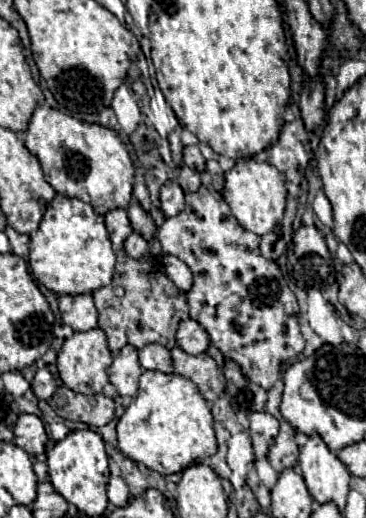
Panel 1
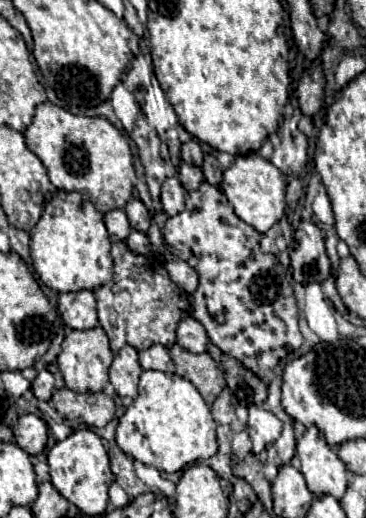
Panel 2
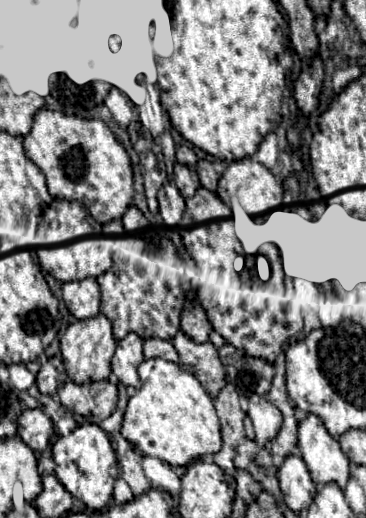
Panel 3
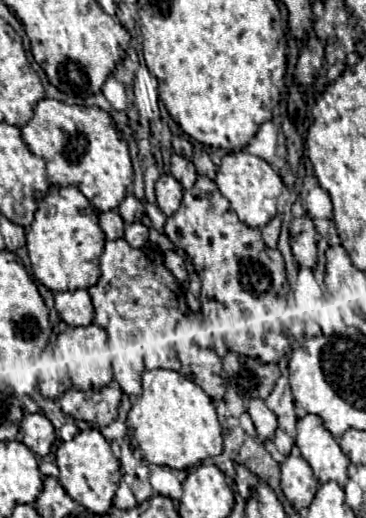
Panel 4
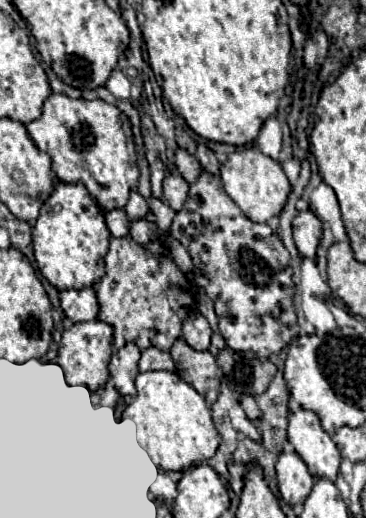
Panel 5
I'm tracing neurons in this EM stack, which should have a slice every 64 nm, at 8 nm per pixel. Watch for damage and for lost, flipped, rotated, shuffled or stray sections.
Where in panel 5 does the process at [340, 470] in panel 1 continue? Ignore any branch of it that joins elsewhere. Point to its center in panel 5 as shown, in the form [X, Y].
[317, 448]

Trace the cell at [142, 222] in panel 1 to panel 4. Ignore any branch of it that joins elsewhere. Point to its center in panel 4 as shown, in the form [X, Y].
[134, 212]

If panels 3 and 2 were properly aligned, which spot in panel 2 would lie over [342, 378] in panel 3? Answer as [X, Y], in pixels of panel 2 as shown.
[339, 387]

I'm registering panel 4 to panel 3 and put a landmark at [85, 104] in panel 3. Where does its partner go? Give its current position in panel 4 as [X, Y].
[84, 97]

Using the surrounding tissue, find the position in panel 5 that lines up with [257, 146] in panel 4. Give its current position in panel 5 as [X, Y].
[262, 145]

